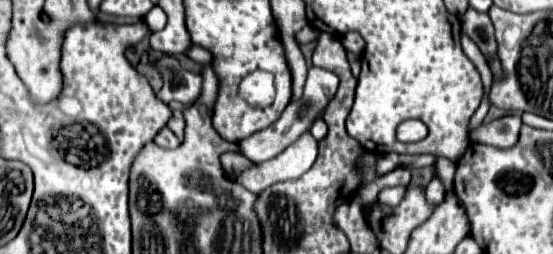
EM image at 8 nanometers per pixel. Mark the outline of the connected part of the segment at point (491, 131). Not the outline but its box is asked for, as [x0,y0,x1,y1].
[469,115,521,149]

